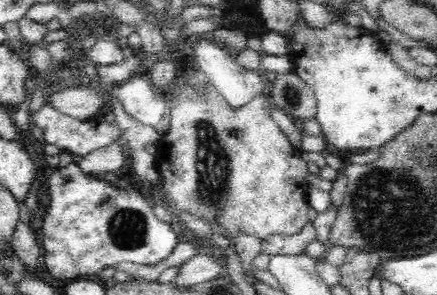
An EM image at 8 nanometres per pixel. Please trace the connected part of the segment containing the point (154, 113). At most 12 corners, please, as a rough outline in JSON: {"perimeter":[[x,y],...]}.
{"perimeter":[[146,71],[111,94],[131,118],[155,127],[169,101],[155,96]]}

